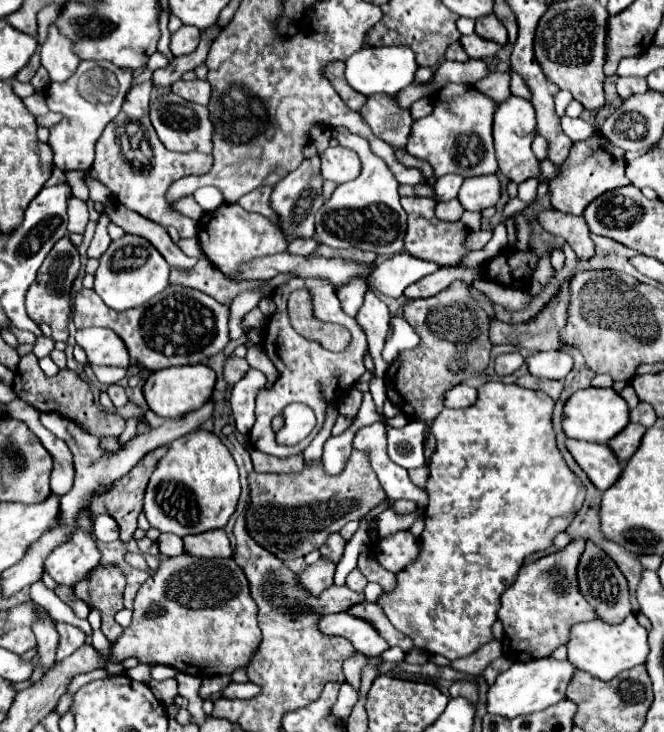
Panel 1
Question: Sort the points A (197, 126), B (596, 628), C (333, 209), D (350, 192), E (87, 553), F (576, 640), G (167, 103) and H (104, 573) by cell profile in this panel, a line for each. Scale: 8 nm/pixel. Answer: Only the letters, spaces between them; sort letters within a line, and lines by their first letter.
A G
B F
C D
E
H

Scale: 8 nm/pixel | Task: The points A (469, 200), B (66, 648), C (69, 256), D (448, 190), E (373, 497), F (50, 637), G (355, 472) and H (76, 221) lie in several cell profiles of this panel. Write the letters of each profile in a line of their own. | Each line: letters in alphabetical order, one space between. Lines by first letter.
A
B
C
D
E G
F
H

